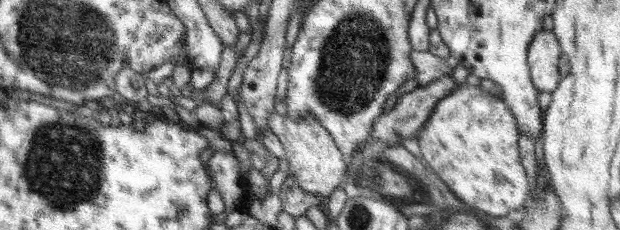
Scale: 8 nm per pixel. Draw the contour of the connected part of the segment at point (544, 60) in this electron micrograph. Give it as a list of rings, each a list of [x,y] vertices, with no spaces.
[[[542,29],[534,34],[527,60],[532,84],[540,92],[553,92],[560,84],[557,67],[561,53],[560,43],[553,31]]]

